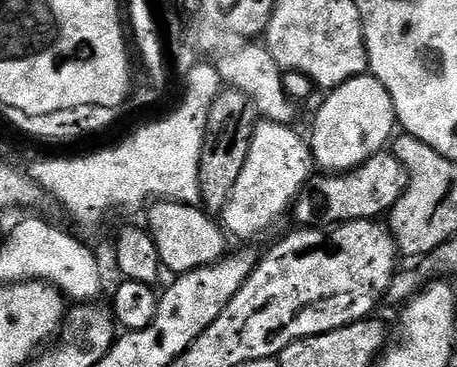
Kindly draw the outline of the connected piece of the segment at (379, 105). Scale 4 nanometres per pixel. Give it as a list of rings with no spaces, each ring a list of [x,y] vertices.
[[[354,77],[330,90],[324,97],[327,98],[320,103],[309,132],[311,156],[314,164],[323,168],[320,170],[324,174],[348,173],[374,153],[382,153],[388,148],[397,129],[395,108],[393,99],[389,99],[389,91],[385,91],[376,77]]]

